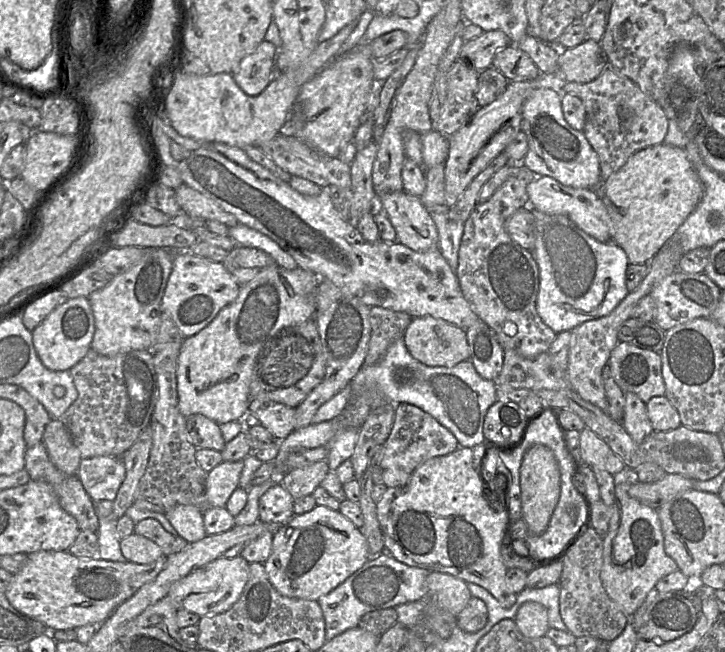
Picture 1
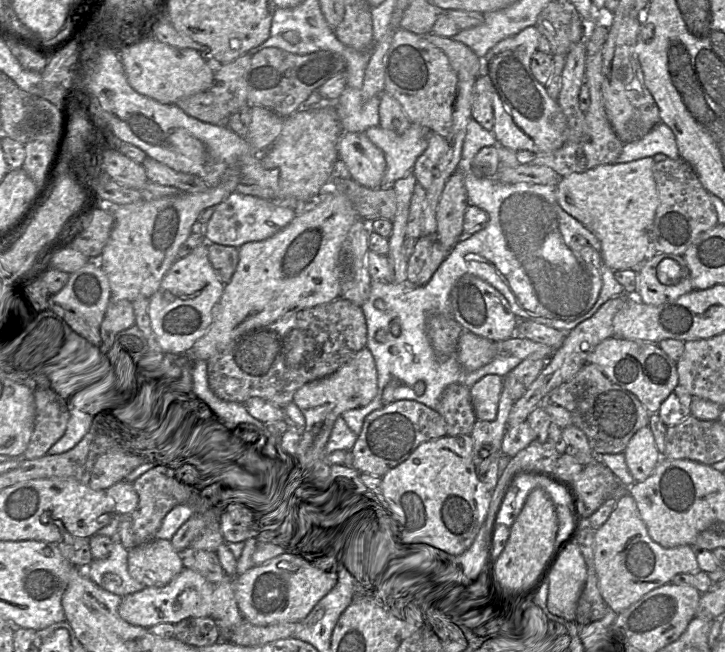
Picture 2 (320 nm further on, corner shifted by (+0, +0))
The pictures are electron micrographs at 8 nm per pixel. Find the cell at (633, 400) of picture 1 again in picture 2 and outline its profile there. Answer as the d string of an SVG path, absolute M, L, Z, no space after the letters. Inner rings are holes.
M649 426L640 428L623 451L627 468L635 482L647 479L661 459Z

